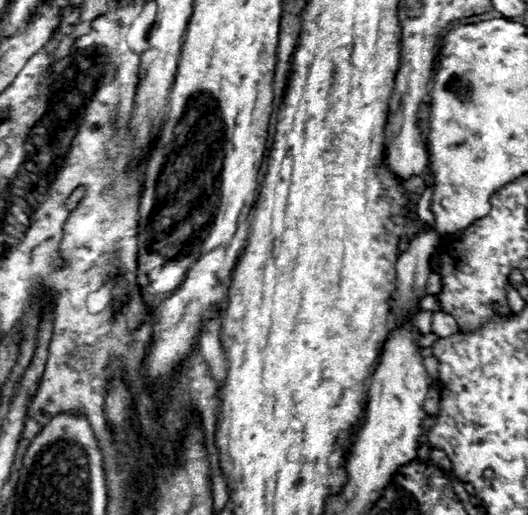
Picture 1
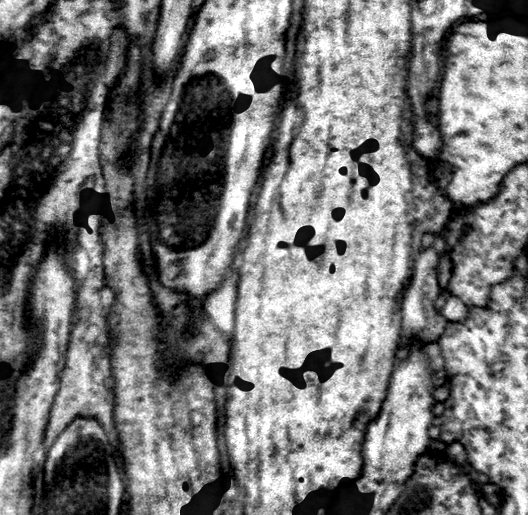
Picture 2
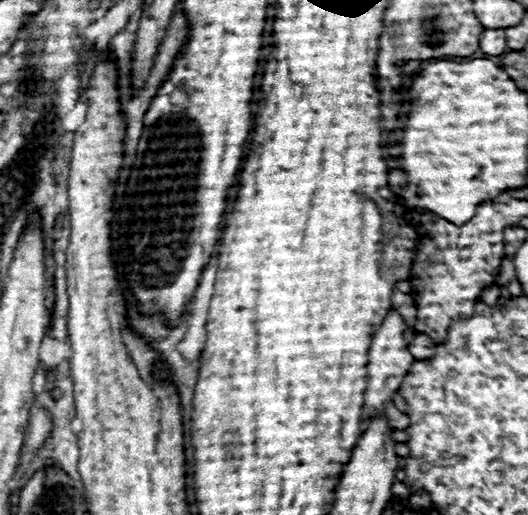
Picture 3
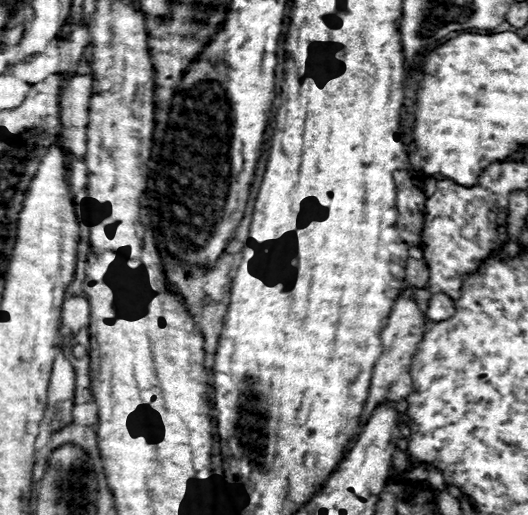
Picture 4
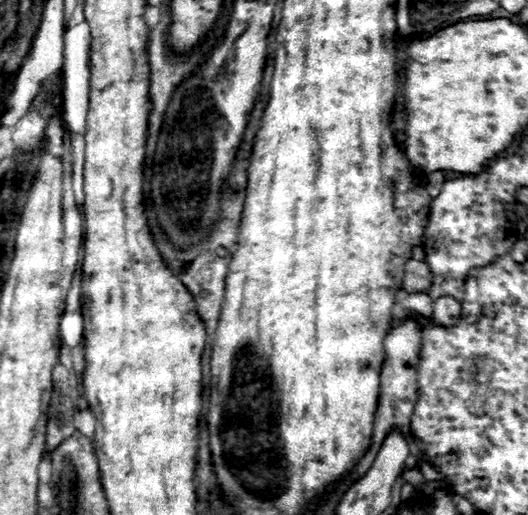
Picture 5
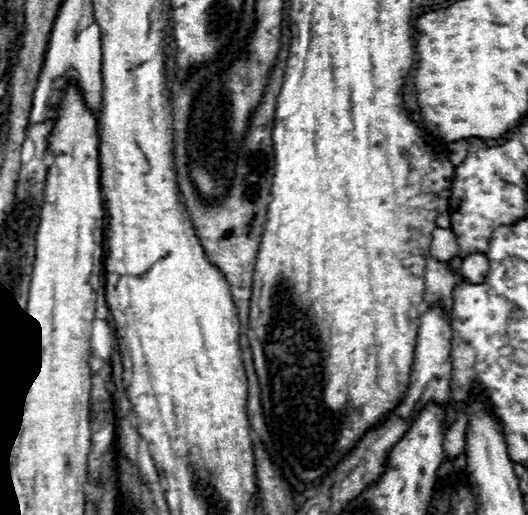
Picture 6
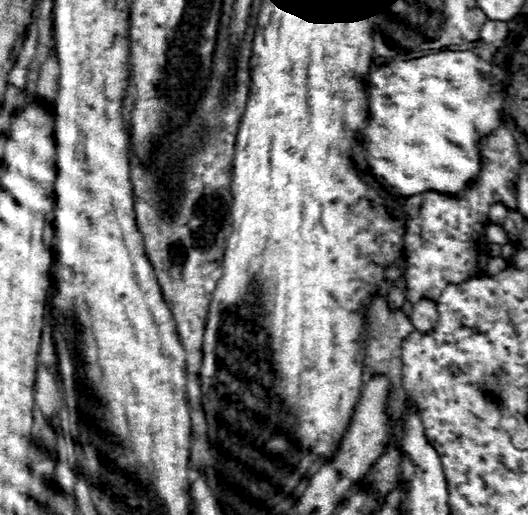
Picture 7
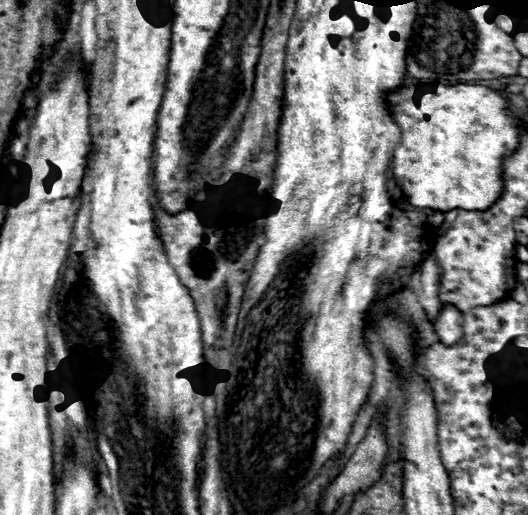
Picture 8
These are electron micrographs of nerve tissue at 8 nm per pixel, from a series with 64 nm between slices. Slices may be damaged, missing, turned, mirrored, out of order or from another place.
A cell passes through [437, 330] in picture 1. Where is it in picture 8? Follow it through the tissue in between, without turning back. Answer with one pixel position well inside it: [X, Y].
[449, 331]

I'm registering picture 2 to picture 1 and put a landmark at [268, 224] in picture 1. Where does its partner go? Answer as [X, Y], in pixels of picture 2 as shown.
[278, 215]

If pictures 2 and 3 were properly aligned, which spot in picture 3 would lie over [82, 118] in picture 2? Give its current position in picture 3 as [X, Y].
[51, 159]

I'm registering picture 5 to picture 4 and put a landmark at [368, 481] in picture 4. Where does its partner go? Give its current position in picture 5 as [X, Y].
[386, 493]

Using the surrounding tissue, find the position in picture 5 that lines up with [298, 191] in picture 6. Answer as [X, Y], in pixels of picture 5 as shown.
[274, 217]

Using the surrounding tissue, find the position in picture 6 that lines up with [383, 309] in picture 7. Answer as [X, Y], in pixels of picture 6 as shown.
[433, 253]

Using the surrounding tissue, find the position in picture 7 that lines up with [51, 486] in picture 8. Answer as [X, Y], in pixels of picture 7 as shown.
[21, 485]

